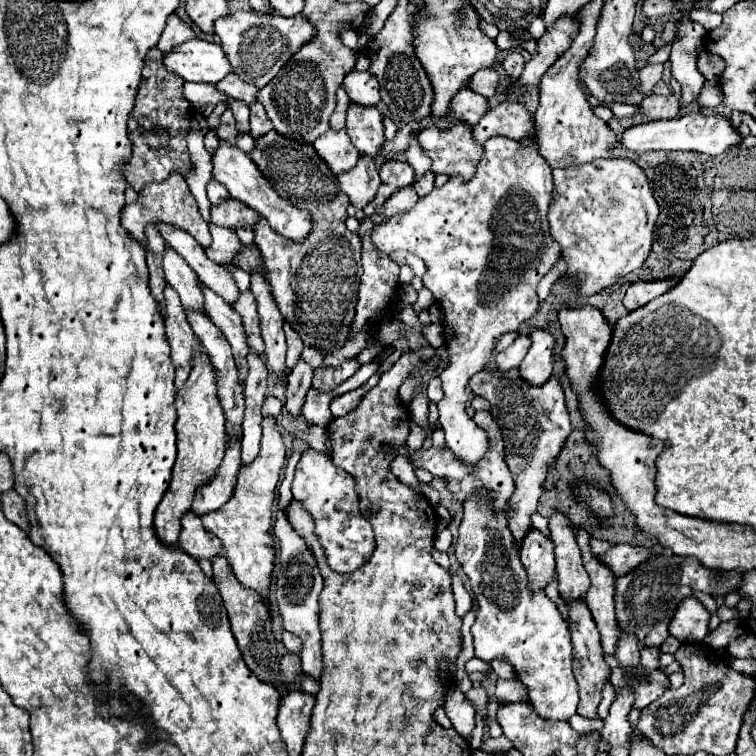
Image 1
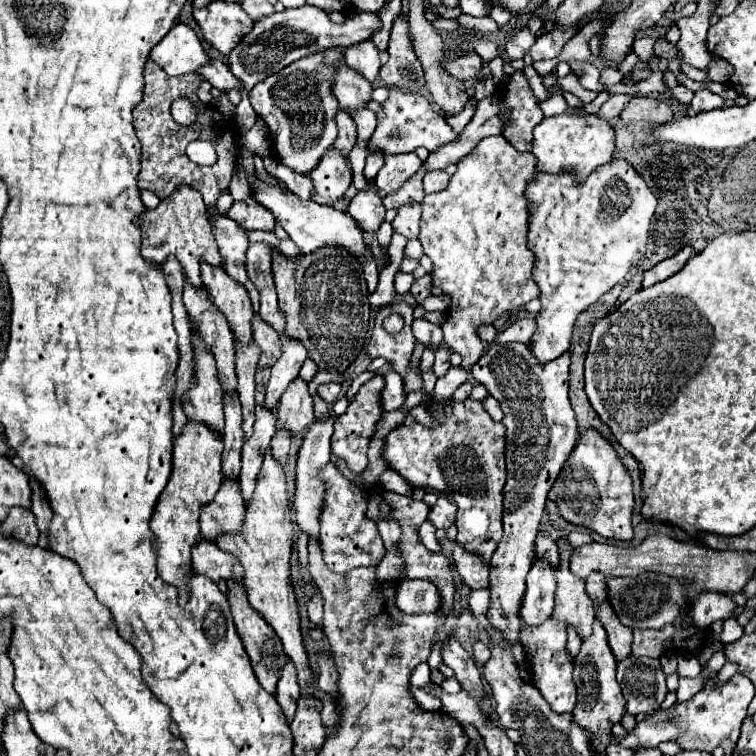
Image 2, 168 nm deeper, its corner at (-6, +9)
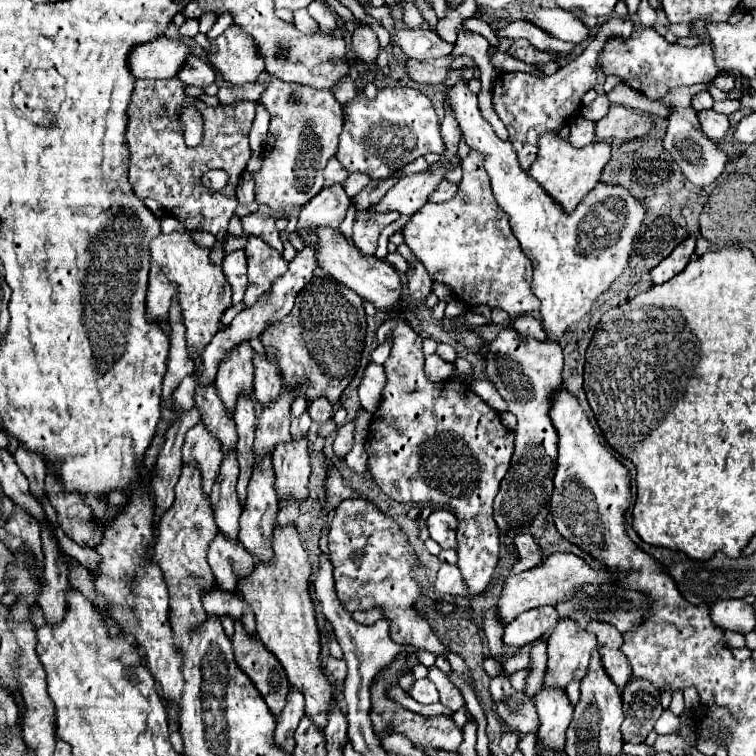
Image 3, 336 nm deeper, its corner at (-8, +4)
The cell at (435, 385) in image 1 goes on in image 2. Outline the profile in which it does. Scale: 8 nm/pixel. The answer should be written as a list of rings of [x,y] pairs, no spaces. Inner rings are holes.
[[[443,345],[441,349],[437,347],[437,351],[435,351],[435,363],[433,363],[433,371],[441,377],[441,375],[445,375],[447,373],[447,369],[451,367],[451,363],[449,363],[449,355],[451,355],[451,351]]]

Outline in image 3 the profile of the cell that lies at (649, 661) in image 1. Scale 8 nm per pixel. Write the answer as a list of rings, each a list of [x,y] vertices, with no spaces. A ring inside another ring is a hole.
[[[669,708],[664,710],[659,720],[657,720],[654,731],[658,735],[675,733],[679,729],[680,720],[679,717],[674,715]]]

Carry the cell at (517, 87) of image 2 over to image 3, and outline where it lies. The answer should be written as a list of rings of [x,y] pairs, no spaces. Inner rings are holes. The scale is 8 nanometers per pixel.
[[[611,18],[605,22],[593,42],[583,50],[581,56],[571,60],[569,64],[561,66],[553,76],[531,76],[527,72],[503,72],[493,82],[493,108],[501,122],[509,130],[509,142],[517,150],[517,158],[523,170],[529,170],[533,160],[537,158],[537,140],[539,134],[547,130],[561,130],[563,124],[575,118],[581,110],[581,96],[591,90],[597,82],[595,70],[599,68],[599,54],[609,42],[609,38],[623,38],[629,40],[635,30],[635,24],[627,18]]]

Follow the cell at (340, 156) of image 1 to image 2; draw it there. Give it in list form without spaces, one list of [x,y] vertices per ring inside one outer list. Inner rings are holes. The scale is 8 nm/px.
[[[327,151],[323,161],[311,173],[311,201],[319,205],[335,205],[351,185],[351,167],[339,151]]]

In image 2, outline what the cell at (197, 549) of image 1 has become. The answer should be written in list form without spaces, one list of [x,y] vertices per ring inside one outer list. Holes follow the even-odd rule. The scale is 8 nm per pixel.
[[[203,539],[193,549],[193,571],[197,575],[205,575],[211,581],[241,581],[243,583],[243,567],[231,557],[227,551],[219,551],[217,545],[207,545]]]

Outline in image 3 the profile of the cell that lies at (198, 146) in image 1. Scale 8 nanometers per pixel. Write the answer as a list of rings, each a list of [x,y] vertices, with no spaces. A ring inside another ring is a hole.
[[[235,250],[223,258],[223,274],[229,280],[233,288],[233,304],[243,302],[243,294],[247,290],[247,264],[245,264],[245,252]]]

